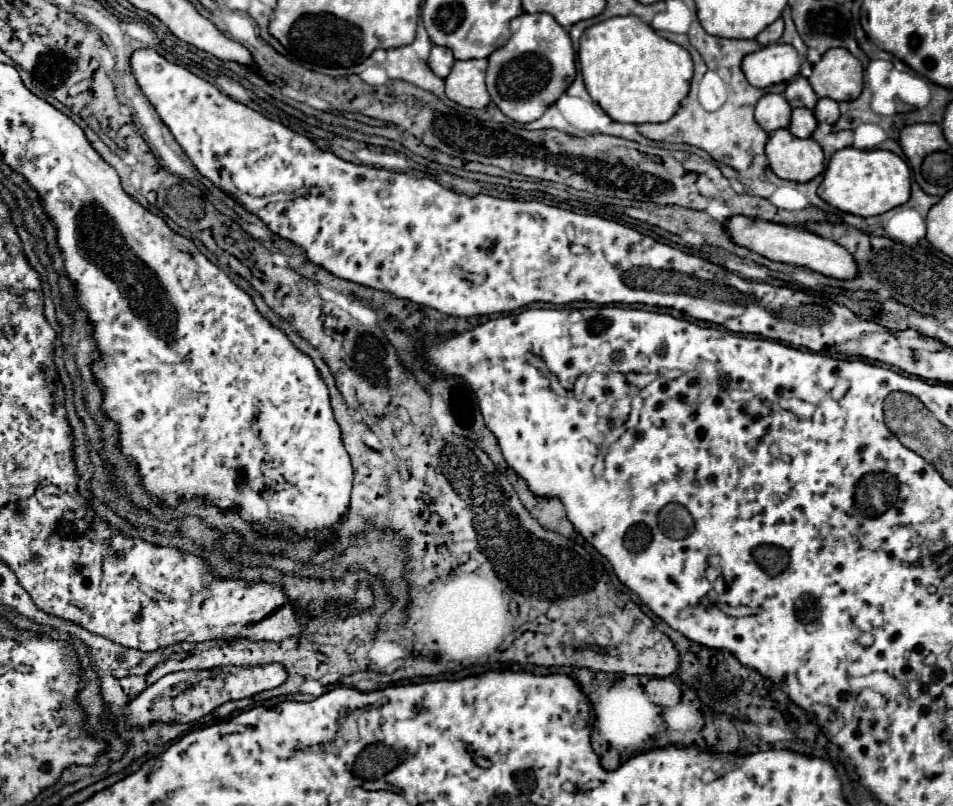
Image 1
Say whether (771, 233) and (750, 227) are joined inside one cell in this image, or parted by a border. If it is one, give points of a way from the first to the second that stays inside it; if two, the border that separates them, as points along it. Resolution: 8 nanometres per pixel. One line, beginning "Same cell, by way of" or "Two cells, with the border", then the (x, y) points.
Same cell, by way of (760, 235)

